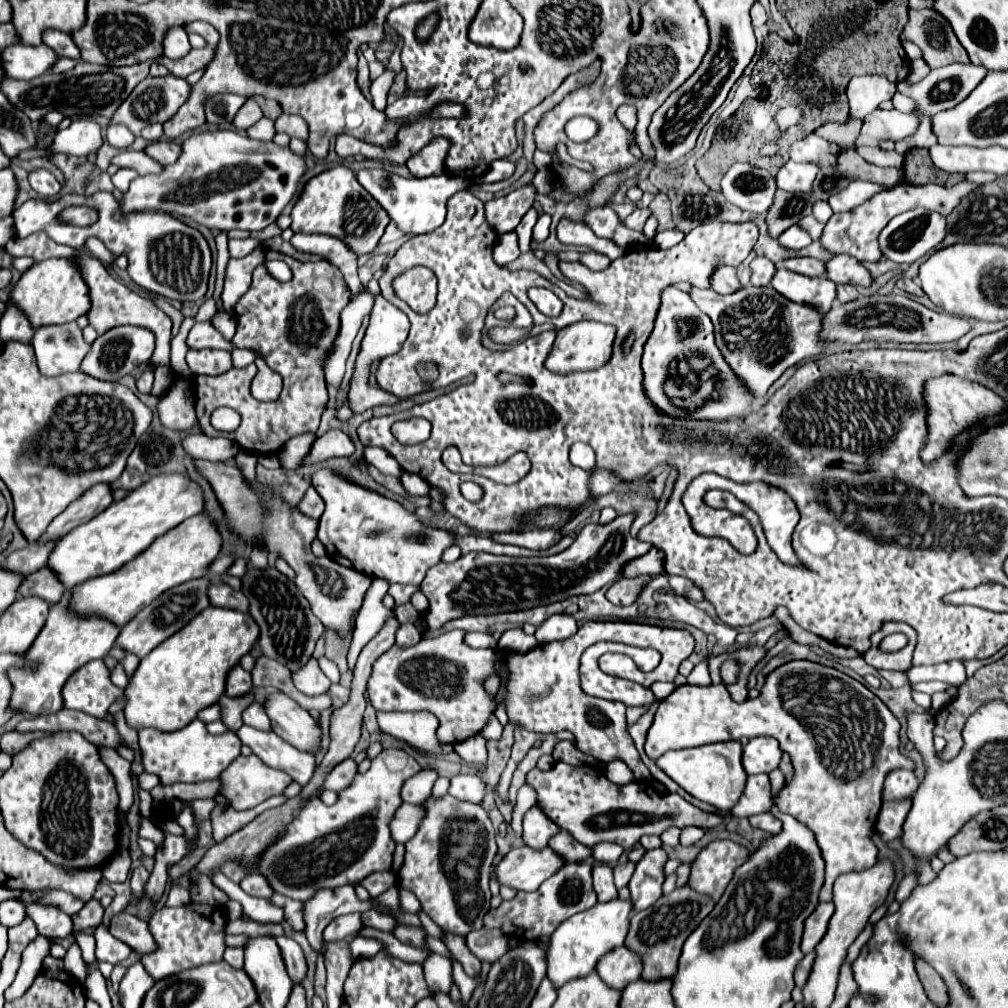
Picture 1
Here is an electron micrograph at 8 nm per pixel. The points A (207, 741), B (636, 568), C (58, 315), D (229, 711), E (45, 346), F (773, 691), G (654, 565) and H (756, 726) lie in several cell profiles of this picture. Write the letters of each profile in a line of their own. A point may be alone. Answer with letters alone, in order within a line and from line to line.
A
B G
C
D
E
F H

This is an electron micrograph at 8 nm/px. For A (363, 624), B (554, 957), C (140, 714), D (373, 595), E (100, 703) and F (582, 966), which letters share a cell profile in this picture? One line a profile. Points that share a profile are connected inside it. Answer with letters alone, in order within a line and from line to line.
A D
B F
C
E

